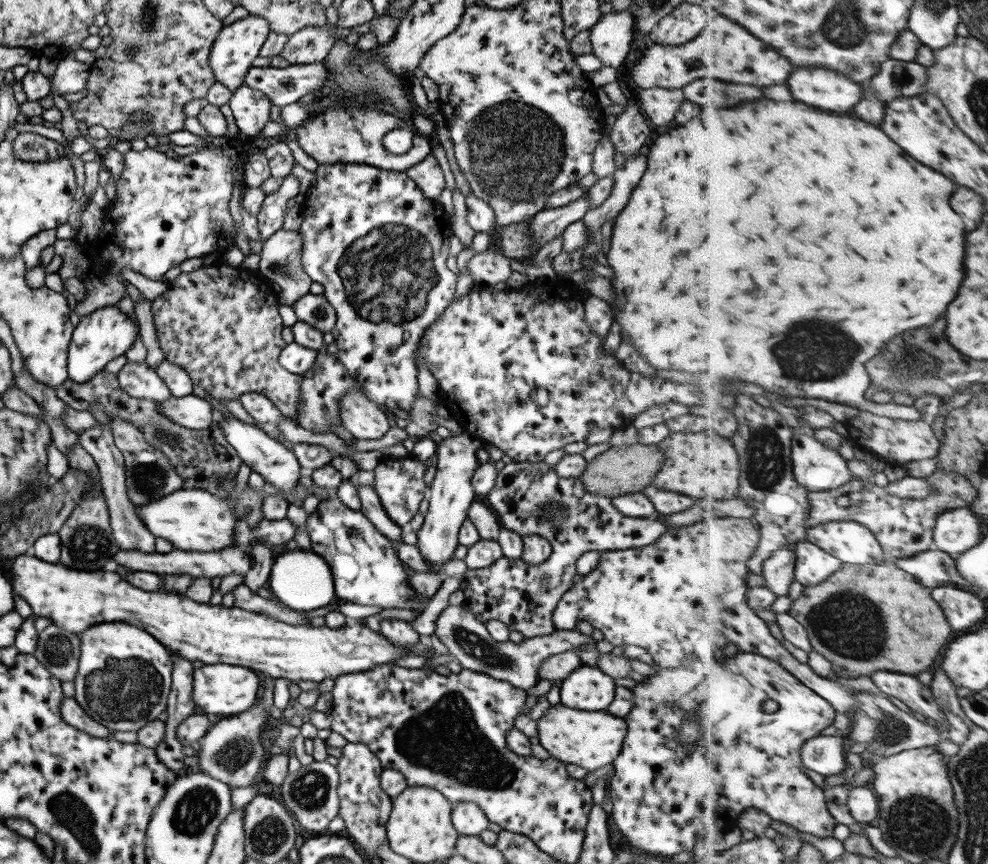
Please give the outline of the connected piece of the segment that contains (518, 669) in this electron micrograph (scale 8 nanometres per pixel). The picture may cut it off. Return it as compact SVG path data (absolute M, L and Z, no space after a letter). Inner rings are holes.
M447 603L439 615L435 618L434 634L439 639L440 644L447 648L448 653L456 659L456 667L469 669L473 672L486 674L495 680L508 682L511 686L525 691L540 680L537 674L539 663L553 654L559 654L573 650L575 646L581 644L591 644L593 638L591 635L581 634L575 630L559 630L525 638L519 644L510 640L505 642L495 642L487 632L485 625L481 624L468 610L461 605Z

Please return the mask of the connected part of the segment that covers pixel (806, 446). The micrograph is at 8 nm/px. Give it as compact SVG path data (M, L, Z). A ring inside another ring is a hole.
M796 432L791 451L795 480L808 491L821 492L846 485L855 477L850 470L849 461L845 460L837 449L829 448L816 440L811 434Z

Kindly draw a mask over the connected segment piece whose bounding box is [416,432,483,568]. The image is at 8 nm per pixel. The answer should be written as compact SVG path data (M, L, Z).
M461 432L445 439L436 439L435 474L429 484L429 500L425 515L418 516L421 526L416 530L416 548L429 568L443 566L453 557L453 550L458 545L458 530L466 519L467 510L473 502L471 475L479 461L476 450L483 444L482 440Z

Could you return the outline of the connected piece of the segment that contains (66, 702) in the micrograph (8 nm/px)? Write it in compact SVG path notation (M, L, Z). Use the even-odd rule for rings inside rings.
M61 697L59 710L63 722L69 724L69 726L73 726L75 730L83 731L89 735L93 735L95 738L103 738L104 740L111 737L111 730L89 718L85 714L85 711L81 710L81 707L75 702L74 697Z

